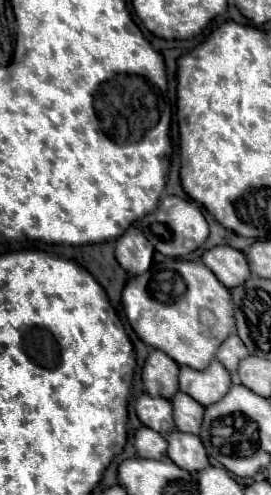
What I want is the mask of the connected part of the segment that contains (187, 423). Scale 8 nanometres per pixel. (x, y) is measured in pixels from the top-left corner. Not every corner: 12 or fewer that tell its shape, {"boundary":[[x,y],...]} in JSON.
{"boundary":[[175,393],[173,419],[183,433],[199,435],[203,407]]}

